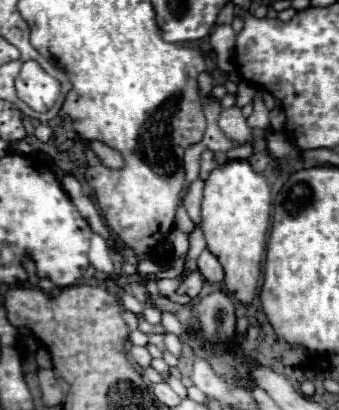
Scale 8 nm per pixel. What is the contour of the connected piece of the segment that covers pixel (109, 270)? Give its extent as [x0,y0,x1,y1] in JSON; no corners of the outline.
[88,235,118,277]

